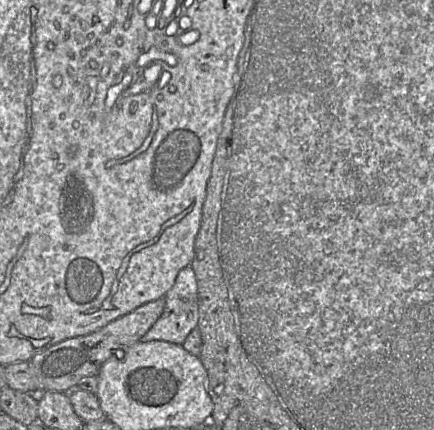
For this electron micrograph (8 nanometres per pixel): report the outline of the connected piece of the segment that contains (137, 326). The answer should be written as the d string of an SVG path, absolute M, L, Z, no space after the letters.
M164 298L145 303L96 332L65 339L33 356L29 362L40 381L40 392L70 392L77 388L77 384L82 378L97 376L101 366L112 355L115 353L123 355L122 349L140 341L141 337L161 316L164 306Z

